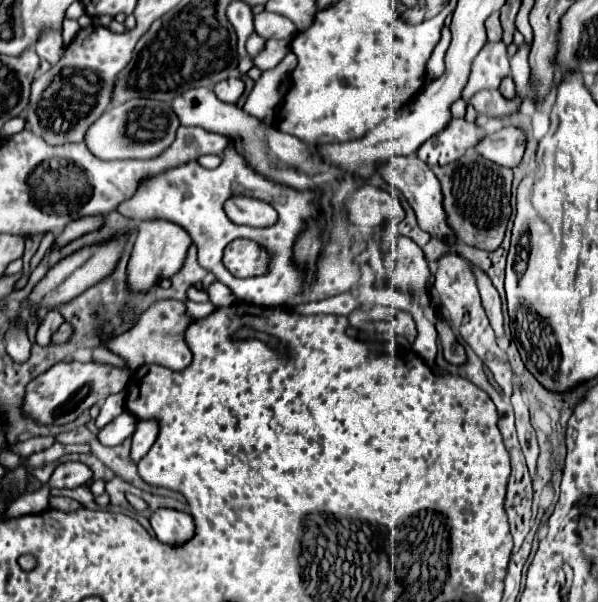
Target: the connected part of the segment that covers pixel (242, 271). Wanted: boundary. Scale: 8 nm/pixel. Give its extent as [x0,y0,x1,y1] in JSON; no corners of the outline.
[224,240,270,278]

